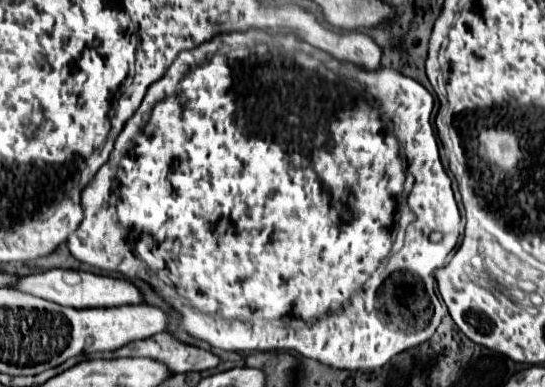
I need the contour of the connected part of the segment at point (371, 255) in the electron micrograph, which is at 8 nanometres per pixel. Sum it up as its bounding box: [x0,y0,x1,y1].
[67,28,464,370]

